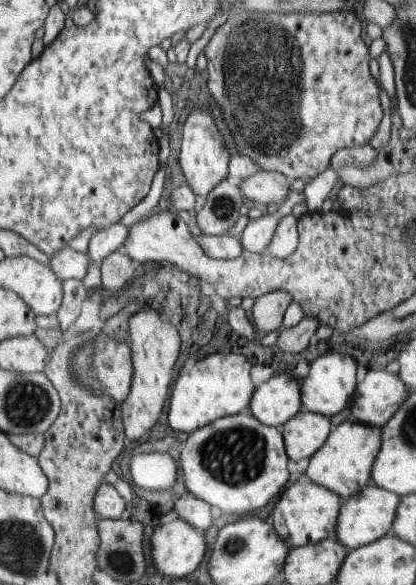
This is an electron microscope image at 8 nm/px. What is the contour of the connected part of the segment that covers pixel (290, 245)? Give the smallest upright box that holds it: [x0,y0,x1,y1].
[266,214,299,259]

